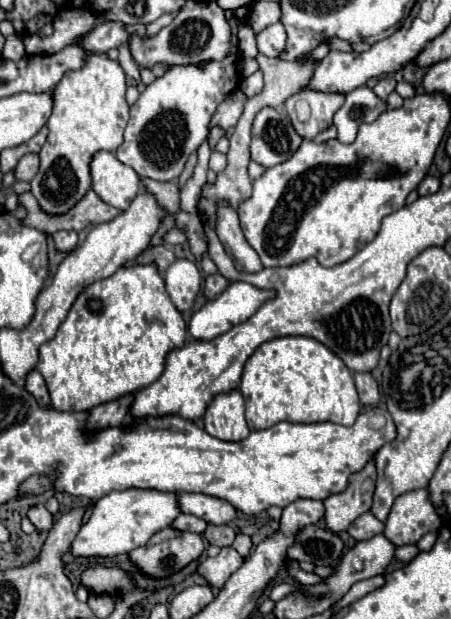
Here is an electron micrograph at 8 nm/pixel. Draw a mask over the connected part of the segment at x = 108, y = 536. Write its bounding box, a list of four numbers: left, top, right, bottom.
[70,490,180,558]

